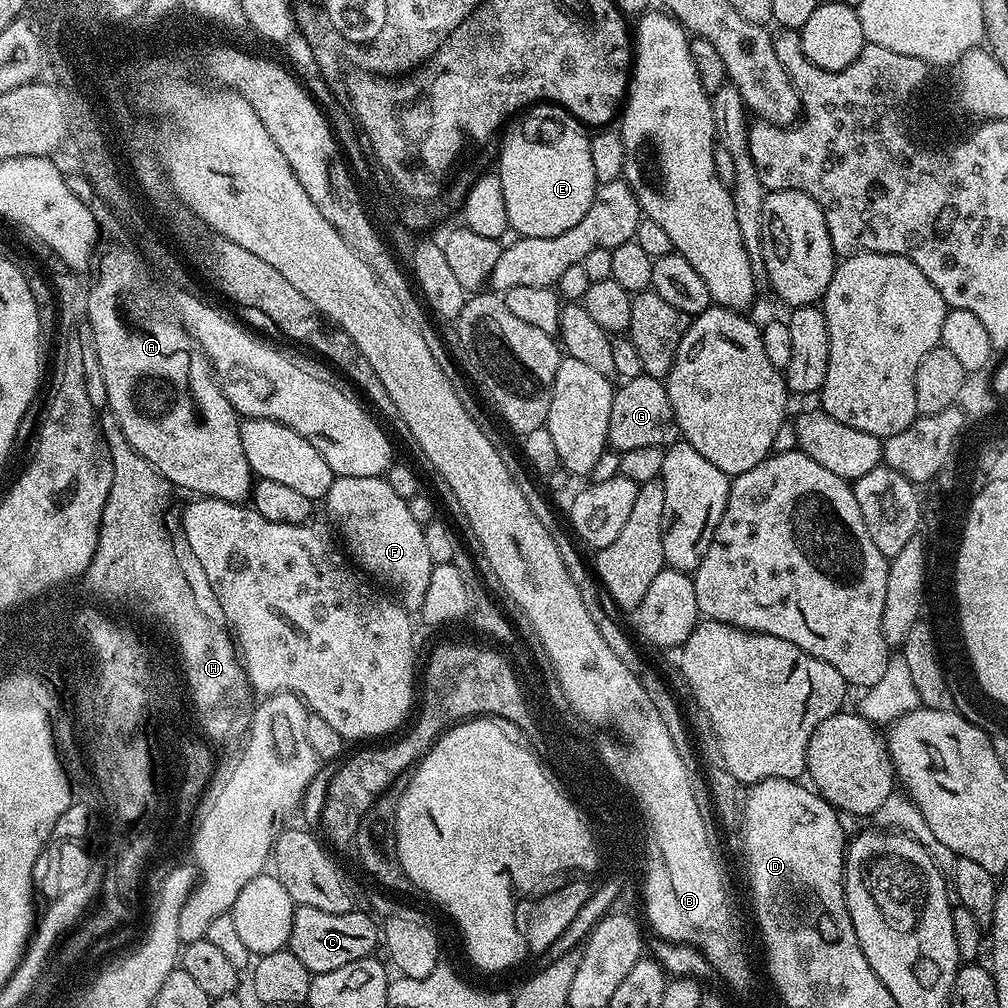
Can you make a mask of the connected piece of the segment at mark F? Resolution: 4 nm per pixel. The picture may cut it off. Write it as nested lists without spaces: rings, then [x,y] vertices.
[[[336,476],[326,497],[327,504],[328,512],[332,515],[331,523],[338,529],[339,539],[347,555],[369,577],[377,576],[381,585],[389,584],[393,588],[391,591],[405,608],[418,610],[422,606],[422,600],[426,598],[426,588],[430,586],[430,574],[434,565],[426,550],[423,527],[414,522],[408,501],[398,498],[398,494],[390,490],[387,479],[378,476]]]

